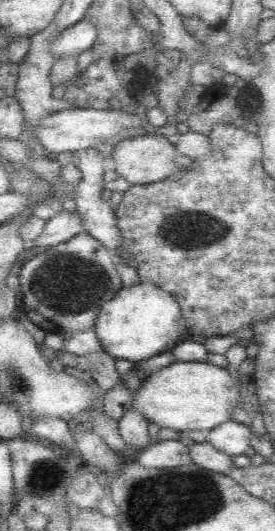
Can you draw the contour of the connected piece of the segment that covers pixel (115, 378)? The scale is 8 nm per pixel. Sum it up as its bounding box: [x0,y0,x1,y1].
[51,349,123,392]

